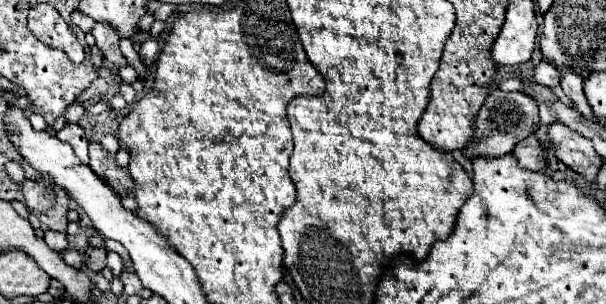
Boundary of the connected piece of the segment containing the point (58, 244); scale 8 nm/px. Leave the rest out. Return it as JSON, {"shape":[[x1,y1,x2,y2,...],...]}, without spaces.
{"shape":[[46,230,46,234,44,234,44,242,46,242,52,250,56,250,56,252,64,252,66,246,68,246,68,238,66,238,66,234,62,234,62,232,54,232,54,230]]}

